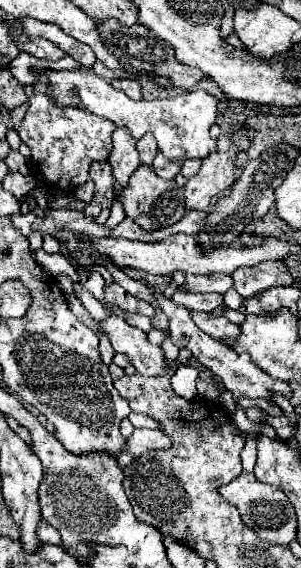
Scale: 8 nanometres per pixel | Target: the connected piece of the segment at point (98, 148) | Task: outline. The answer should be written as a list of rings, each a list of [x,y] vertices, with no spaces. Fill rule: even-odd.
[[[46,78],[38,80],[32,88],[34,94],[28,98],[26,116],[18,128],[20,140],[32,150],[30,164],[36,178],[47,181],[50,189],[62,190],[68,196],[74,196],[74,188],[90,178],[90,164],[108,160],[116,124],[110,124],[106,118],[88,114],[86,110],[54,106],[52,100],[44,94],[48,88]]]

